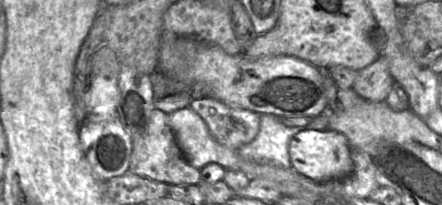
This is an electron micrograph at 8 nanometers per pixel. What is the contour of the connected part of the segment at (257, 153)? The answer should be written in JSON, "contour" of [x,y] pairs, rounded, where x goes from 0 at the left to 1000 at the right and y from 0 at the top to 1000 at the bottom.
{"contour":[[[726,551],[692,615],[652,620],[629,566],[590,561],[581,663],[566,698],[548,712],[538,741],[550,771],[566,785],[661,820],[654,698],[667,654],[686,634],[744,634],[740,566]]]}

